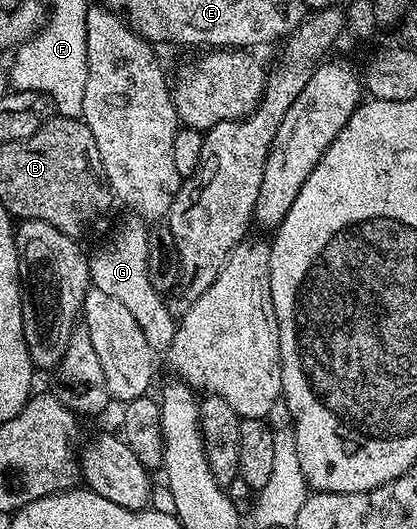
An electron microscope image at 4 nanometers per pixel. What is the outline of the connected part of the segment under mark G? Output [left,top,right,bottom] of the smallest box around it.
[90,213,176,354]

